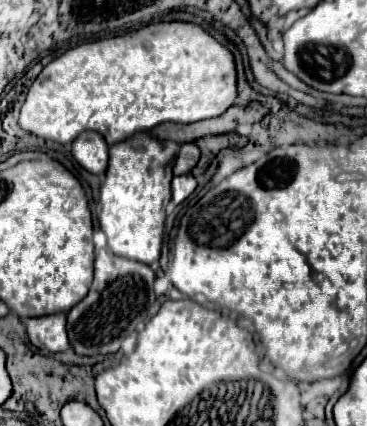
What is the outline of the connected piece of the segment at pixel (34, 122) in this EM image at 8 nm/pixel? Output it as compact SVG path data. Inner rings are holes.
M166 22L140 28L126 36L86 42L52 60L32 82L18 124L22 130L58 144L70 144L82 132L92 130L102 134L108 146L114 146L164 122L190 124L216 118L234 104L234 98L236 68L232 54L196 24Z

